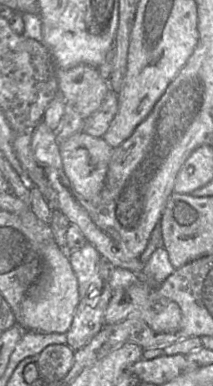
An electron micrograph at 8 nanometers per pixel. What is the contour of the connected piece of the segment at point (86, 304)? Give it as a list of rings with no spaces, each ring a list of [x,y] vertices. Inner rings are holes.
[[[107,282],[100,292],[80,299],[66,332],[67,344],[74,351],[85,346],[105,325],[105,311],[113,293]]]

